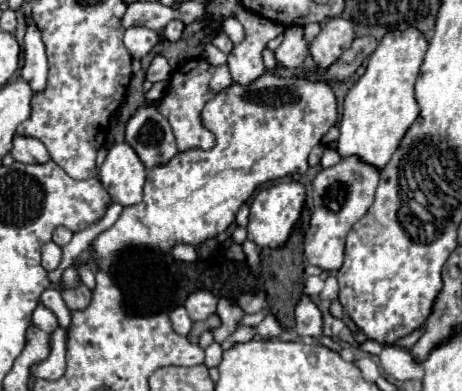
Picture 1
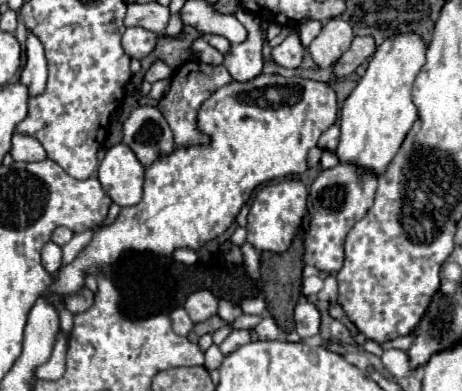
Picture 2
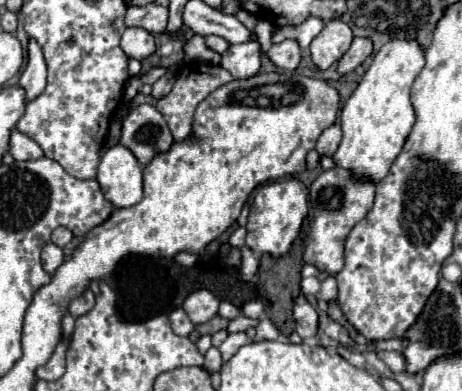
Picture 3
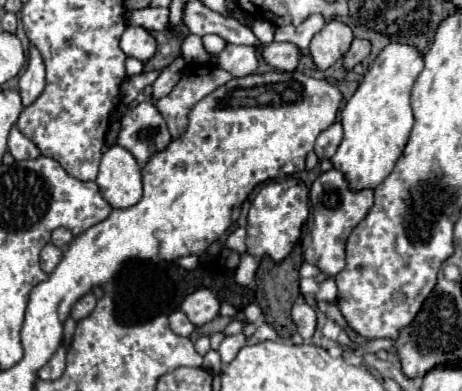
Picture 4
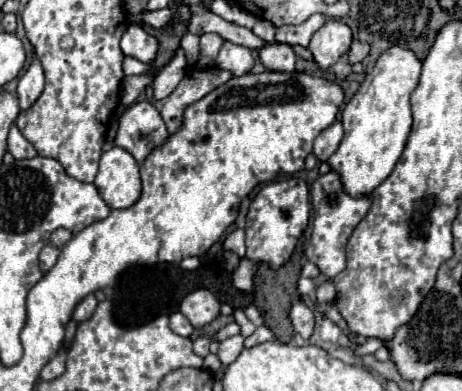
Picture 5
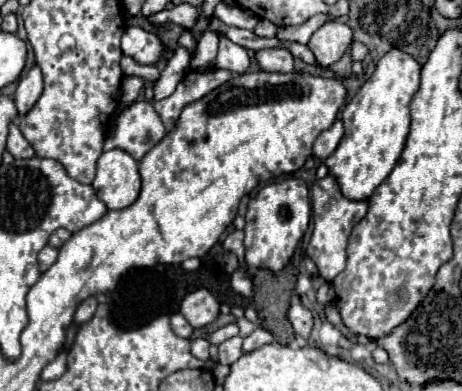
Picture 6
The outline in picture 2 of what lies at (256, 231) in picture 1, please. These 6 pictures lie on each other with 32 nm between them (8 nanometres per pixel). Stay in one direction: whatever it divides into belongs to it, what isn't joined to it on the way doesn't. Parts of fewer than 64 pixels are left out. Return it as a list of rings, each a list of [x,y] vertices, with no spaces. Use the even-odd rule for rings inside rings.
[[[288,180],[288,182],[278,182],[278,184],[268,184],[258,190],[254,196],[254,202],[250,206],[248,214],[248,242],[256,246],[256,250],[272,250],[272,252],[284,252],[300,222],[306,212],[306,198],[308,190],[300,180]]]

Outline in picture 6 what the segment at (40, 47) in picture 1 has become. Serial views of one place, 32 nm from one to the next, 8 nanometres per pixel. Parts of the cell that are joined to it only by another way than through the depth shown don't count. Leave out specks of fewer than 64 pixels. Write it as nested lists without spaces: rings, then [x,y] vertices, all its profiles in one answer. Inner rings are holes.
[[[34,64],[30,68],[30,72],[24,78],[20,78],[18,90],[14,94],[14,100],[16,100],[16,106],[18,106],[18,114],[20,116],[26,114],[36,104],[36,100],[42,94],[42,88],[44,88],[44,76],[42,76],[40,66]]]

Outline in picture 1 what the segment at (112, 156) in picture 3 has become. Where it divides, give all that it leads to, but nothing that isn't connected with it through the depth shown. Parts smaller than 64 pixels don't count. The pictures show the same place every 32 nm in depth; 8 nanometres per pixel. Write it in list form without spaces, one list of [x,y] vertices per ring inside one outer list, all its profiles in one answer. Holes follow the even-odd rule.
[[[128,142],[112,144],[100,166],[100,182],[112,200],[122,206],[132,206],[142,200],[146,168]]]

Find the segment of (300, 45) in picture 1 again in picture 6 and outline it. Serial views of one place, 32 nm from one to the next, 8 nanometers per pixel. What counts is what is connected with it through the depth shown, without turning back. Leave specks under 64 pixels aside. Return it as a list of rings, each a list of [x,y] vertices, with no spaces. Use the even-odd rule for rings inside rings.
[[[266,48],[256,52],[256,60],[264,72],[292,72],[294,56],[288,48]]]

